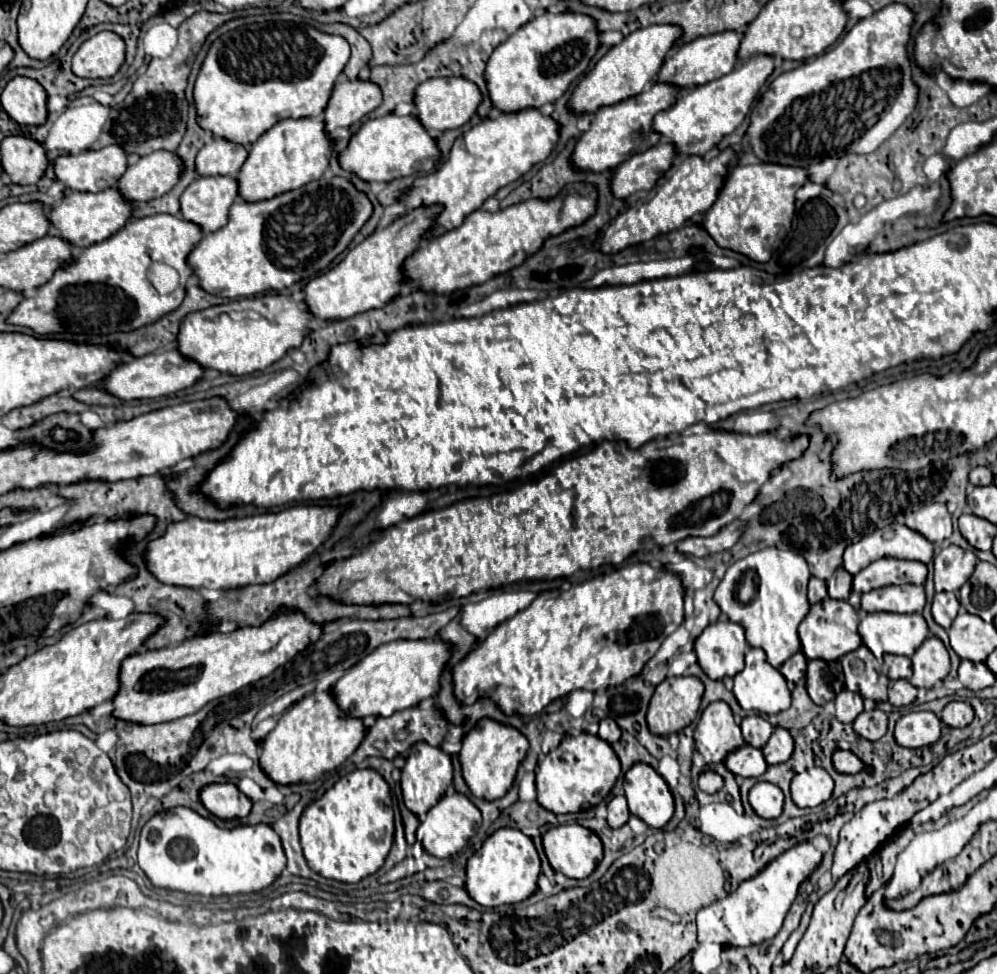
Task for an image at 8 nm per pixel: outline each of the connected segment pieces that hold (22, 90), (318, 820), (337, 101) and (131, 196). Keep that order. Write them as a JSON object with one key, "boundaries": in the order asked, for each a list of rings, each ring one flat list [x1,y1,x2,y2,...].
{"boundaries":[[[15,76,13,80,9,80,1,94,3,110,11,120,23,126,37,126,47,120,45,100,45,88,41,88,37,80,25,76]],[[353,770,337,780,319,800,305,806,299,820,303,854,313,872,339,882,359,882,377,872,393,842,393,808,389,784,373,770]],[[339,76,329,98,329,108,325,108,325,128,327,132,337,126,351,126,363,116,373,112,383,100,381,88,371,80,349,80]],[[157,150,153,154,133,158,127,172,119,180,119,192,133,204,140,207,147,200,167,194,183,176,185,162,169,150]]]}

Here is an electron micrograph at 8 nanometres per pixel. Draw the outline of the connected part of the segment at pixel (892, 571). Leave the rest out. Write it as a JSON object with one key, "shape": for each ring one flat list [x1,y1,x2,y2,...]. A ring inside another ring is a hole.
{"shape":[[881,558,853,576,853,590,857,594,865,594,869,590,883,588,889,584,923,584,925,578,927,566,921,562]]}

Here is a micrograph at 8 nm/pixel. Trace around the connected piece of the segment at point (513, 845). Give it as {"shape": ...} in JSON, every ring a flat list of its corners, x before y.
{"shape":[[499,828,483,842,481,850,475,852,467,860,467,866,465,866,465,890,475,902,479,902,481,906,487,906,487,908,501,906,501,904,515,904,515,902,521,902,521,900,529,898,535,892,539,872,541,872,541,860,537,856,537,850,535,850,531,838,525,836,523,832,515,830,515,828]]}

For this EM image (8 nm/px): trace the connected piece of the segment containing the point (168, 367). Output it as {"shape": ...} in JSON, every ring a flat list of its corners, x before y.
{"shape":[[169,348,161,354,147,354,141,358,131,356,121,366,117,366,109,374,105,384,101,384,101,386,107,392,111,392,123,400,159,398,159,396,167,396,167,394,173,394,173,392,179,392,179,390,193,386,197,380,201,380,203,372,205,372,205,368,199,362,195,362,193,358,185,358,177,348]]}

